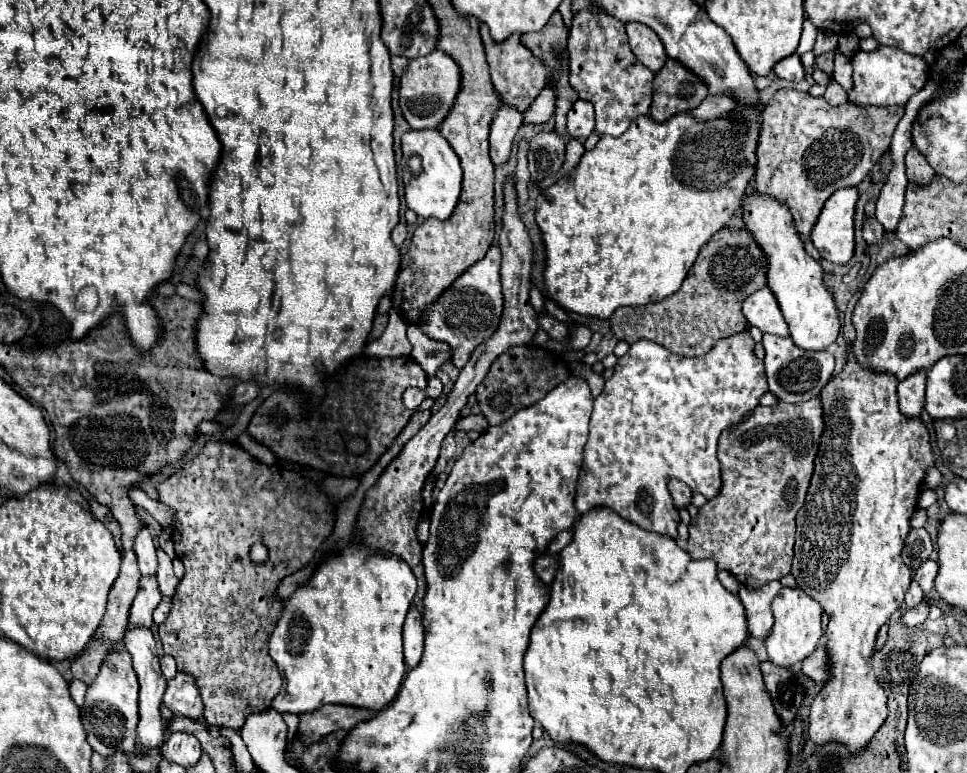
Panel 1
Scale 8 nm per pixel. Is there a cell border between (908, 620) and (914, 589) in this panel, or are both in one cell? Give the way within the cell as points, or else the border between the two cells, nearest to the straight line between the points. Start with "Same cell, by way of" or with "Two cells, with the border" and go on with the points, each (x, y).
Two cells, with the border (903, 609), (915, 608), (915, 606), (918, 606), (924, 600), (924, 597), (927, 596)

